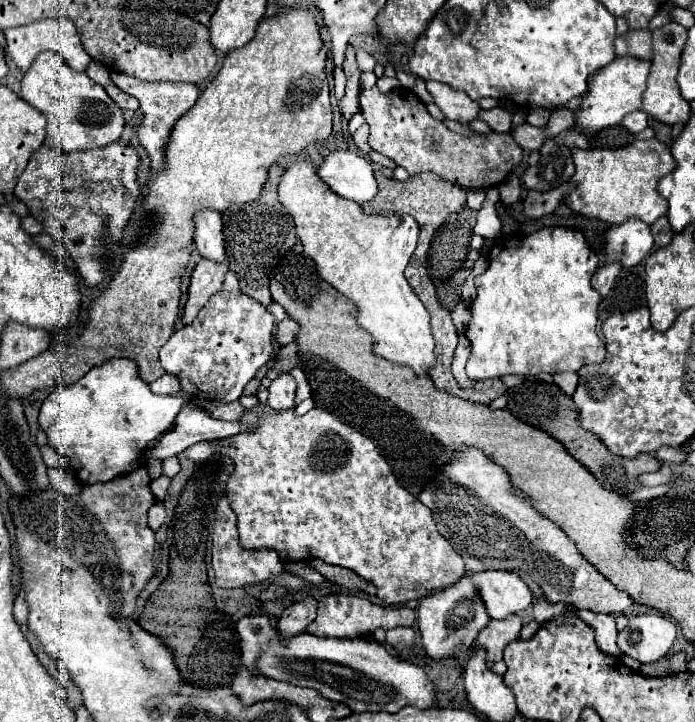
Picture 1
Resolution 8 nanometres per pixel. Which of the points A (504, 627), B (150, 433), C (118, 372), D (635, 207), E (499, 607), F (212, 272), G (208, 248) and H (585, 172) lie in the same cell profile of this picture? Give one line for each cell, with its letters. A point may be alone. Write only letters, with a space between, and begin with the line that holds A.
A
B C
D H
E
F
G

